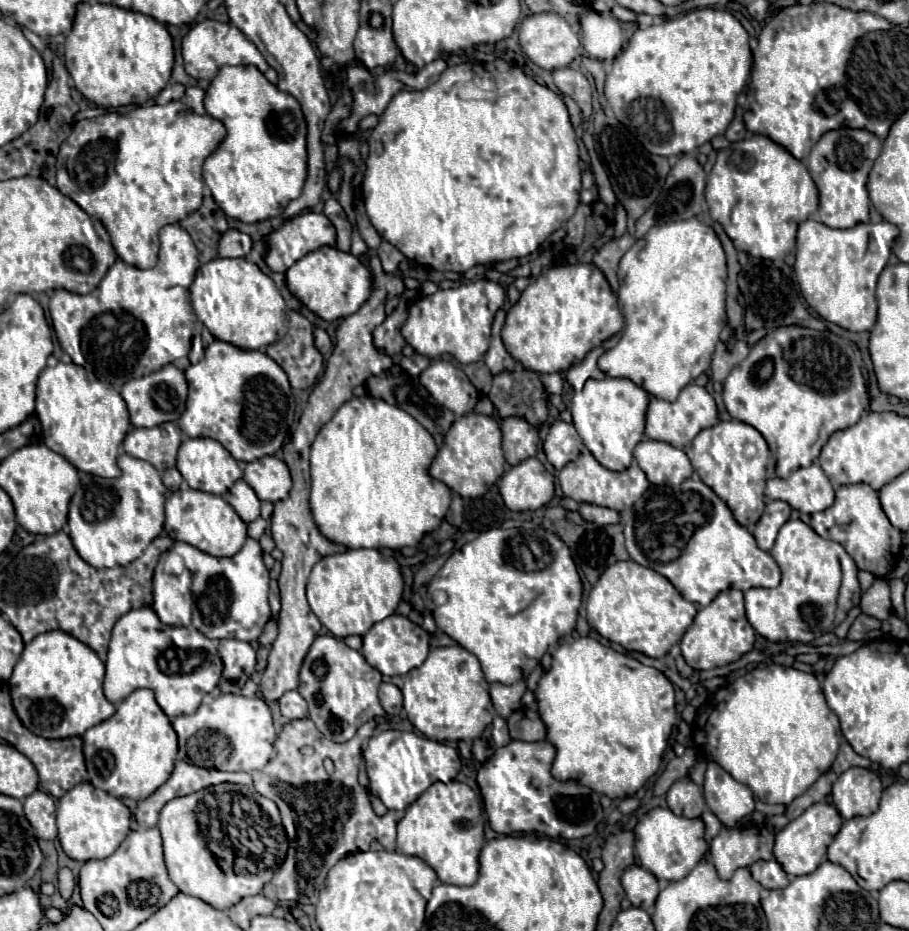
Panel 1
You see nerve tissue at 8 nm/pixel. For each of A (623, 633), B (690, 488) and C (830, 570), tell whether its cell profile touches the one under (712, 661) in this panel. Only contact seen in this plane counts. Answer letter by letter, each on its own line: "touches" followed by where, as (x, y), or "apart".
A: touches (688, 626)
B: touches (719, 593)
C: touches (747, 617)

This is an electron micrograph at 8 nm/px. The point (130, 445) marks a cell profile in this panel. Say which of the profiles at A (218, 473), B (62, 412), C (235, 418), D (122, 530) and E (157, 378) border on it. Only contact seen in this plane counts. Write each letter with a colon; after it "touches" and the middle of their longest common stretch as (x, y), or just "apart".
A: touches (177, 451)
B: touches (124, 438)
C: touches (180, 429)
D: touches (143, 460)
E: touches (154, 426)

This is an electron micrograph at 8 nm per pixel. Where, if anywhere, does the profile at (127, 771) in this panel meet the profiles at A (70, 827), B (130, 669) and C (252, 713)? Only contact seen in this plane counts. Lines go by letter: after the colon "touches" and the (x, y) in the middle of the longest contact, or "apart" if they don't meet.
A: touches (105, 791)
B: touches (154, 697)
C: touches (176, 737)

